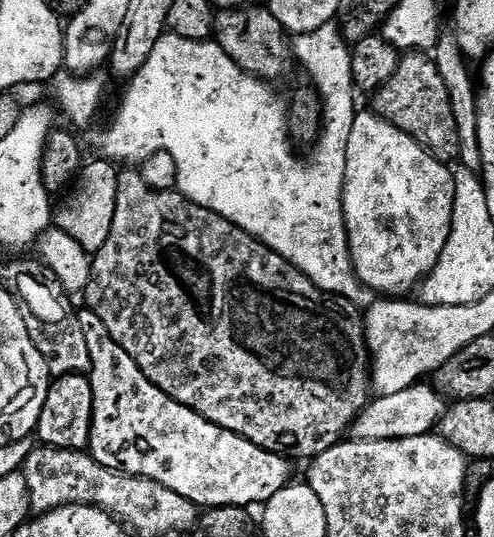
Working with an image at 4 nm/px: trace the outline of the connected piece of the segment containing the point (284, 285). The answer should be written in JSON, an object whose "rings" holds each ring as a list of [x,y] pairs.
{"rings":[[[125,168],[118,173],[115,221],[111,224],[111,236],[107,236],[107,244],[103,244],[103,248],[99,248],[99,252],[92,255],[91,261],[93,271],[89,277],[87,288],[83,291],[83,299],[85,298],[84,305],[91,312],[95,312],[95,316],[99,316],[99,320],[103,320],[103,324],[107,324],[107,332],[113,337],[115,344],[119,344],[119,348],[123,348],[123,352],[127,352],[127,356],[131,356],[131,360],[135,360],[135,364],[139,364],[143,376],[147,376],[147,380],[151,380],[151,384],[155,384],[163,393],[171,396],[171,400],[175,400],[179,404],[191,408],[196,414],[203,416],[211,424],[215,424],[224,430],[235,432],[240,438],[251,440],[251,444],[255,444],[272,454],[280,454],[290,460],[296,460],[296,458],[312,460],[318,458],[323,452],[327,452],[332,446],[342,441],[346,437],[347,431],[352,427],[353,422],[365,411],[366,406],[369,405],[371,401],[371,359],[369,356],[369,346],[365,343],[365,320],[362,307],[357,306],[351,300],[347,300],[341,294],[326,294],[306,274],[299,272],[299,268],[295,268],[283,256],[279,256],[279,252],[267,248],[267,244],[263,244],[258,238],[252,238],[246,230],[239,228],[231,220],[227,220],[223,216],[219,216],[215,212],[211,212],[207,208],[203,208],[199,204],[187,200],[177,190],[156,190],[155,188],[151,188],[143,180],[140,169]]]}

